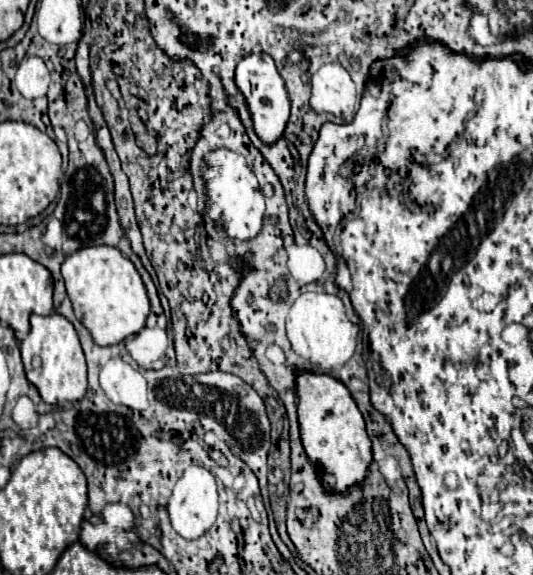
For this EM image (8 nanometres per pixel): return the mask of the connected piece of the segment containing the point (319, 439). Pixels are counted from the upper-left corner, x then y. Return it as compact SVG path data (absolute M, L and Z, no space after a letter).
M298 371L296 375L298 395L298 423L300 439L308 459L320 471L320 483L326 493L346 495L352 487L366 481L372 465L372 443L364 427L364 417L356 407L348 387L326 373Z

